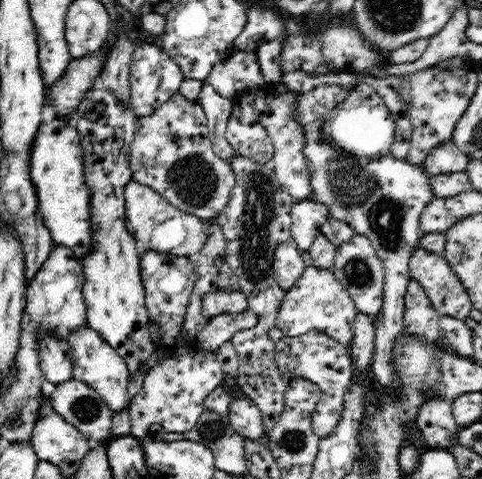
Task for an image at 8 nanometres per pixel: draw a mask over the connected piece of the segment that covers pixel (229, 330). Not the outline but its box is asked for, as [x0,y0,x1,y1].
[196,309,258,352]

